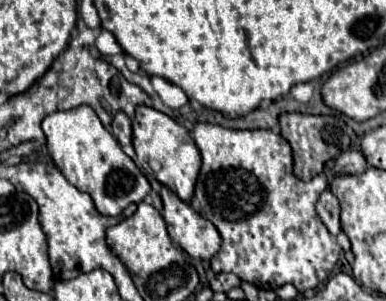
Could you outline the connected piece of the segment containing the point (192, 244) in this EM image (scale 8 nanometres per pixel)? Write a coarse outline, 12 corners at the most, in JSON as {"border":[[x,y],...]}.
{"border":[[161,188],[167,232],[191,258],[209,260],[217,228]]}

